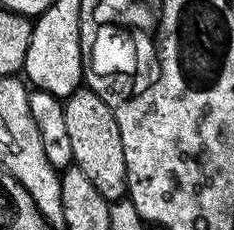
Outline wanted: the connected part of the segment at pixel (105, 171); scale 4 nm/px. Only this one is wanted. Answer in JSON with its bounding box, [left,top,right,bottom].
[64,85,128,201]

